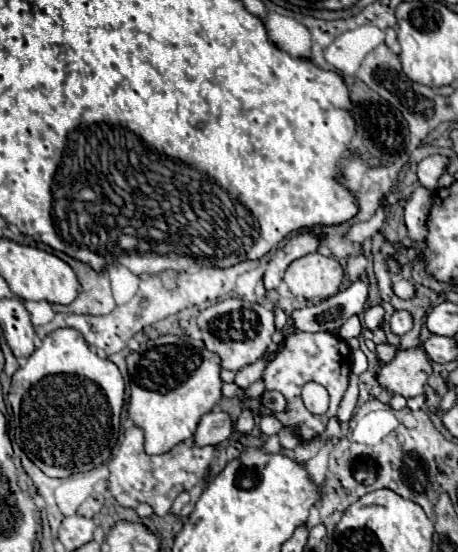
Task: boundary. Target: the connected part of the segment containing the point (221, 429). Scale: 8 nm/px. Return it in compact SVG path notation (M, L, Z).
M214 410L214 412L208 412L202 416L198 430L194 434L194 440L198 446L206 446L206 444L218 446L224 440L228 440L232 436L232 432L234 432L234 422L228 416L228 412Z

